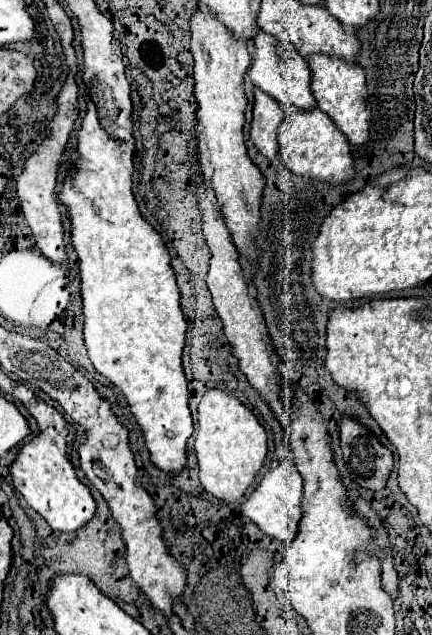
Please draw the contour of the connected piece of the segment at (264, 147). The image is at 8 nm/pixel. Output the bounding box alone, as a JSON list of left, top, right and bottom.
[249,88,285,158]

